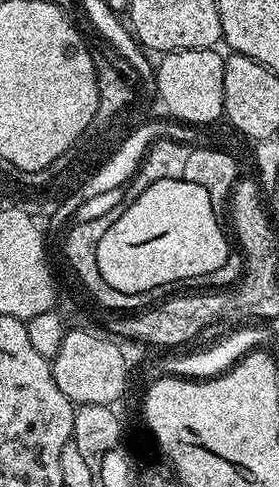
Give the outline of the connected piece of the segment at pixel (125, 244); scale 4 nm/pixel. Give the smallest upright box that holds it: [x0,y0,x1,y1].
[101,181,225,290]

